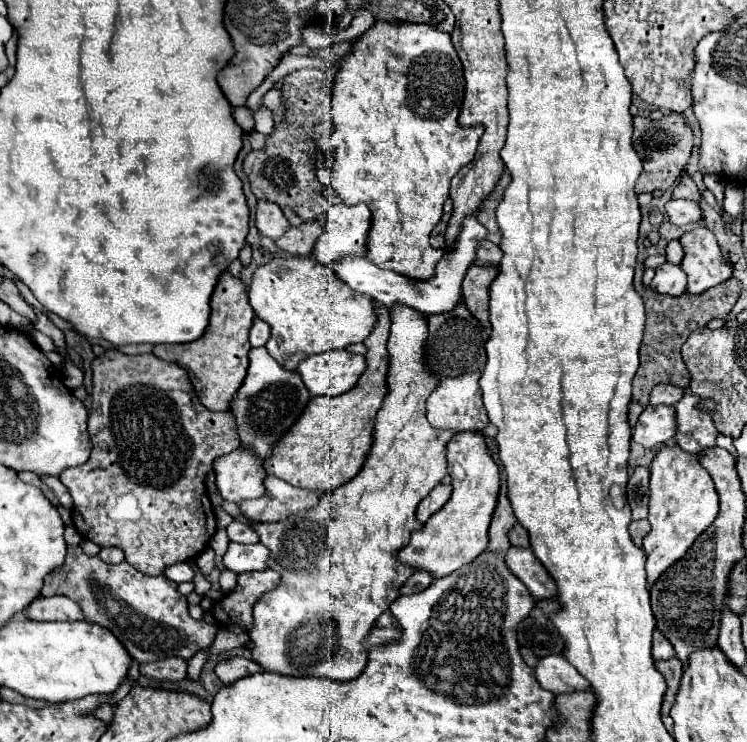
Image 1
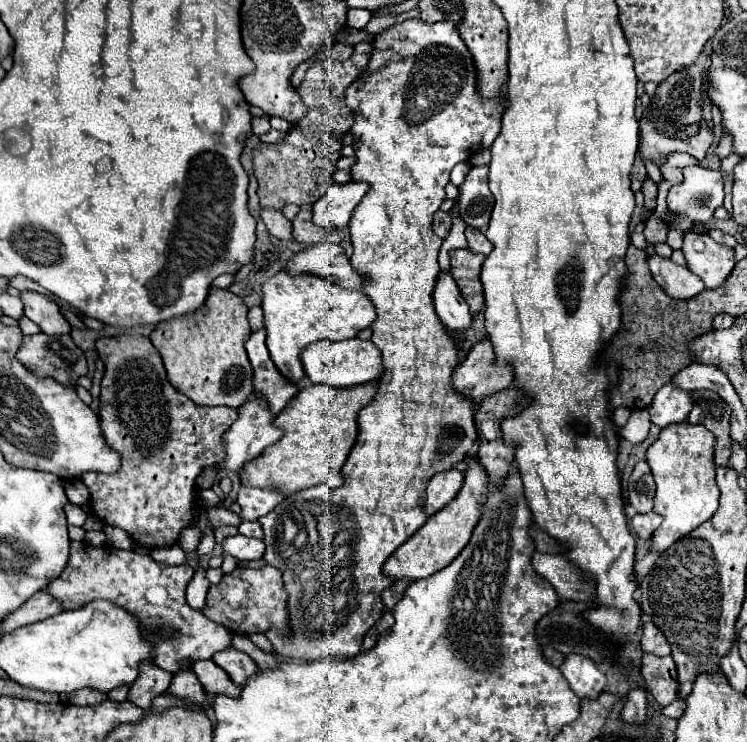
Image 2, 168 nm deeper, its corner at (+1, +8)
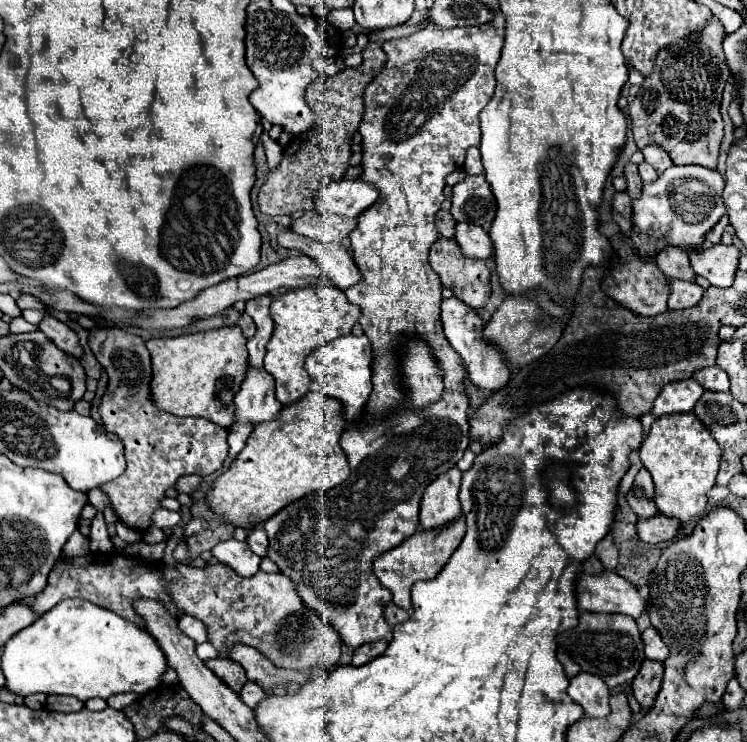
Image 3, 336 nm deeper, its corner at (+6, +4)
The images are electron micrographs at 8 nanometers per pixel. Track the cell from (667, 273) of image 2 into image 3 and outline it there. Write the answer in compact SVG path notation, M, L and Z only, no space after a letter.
M668 278L670 286L670 298L668 298L668 308L670 310L684 310L692 308L700 302L704 288L700 288L696 282L684 282L676 278Z

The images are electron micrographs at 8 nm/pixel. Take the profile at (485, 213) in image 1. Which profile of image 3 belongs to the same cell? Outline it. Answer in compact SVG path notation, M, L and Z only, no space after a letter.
M484 174L466 176L452 188L450 214L456 222L472 222L484 226L496 214L496 200L484 182Z

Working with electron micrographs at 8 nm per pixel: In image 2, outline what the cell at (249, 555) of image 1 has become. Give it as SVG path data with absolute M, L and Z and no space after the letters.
M243 534L237 536L229 536L223 542L223 550L225 554L243 560L243 562L251 562L251 560L261 560L263 552L265 552L265 544L263 540L257 538L247 538Z

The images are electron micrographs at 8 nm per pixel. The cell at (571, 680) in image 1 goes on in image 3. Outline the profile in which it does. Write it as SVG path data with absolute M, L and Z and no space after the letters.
M580 672L570 680L568 694L574 702L578 702L584 708L586 716L592 716L592 718L608 716L610 690L602 678L588 672Z

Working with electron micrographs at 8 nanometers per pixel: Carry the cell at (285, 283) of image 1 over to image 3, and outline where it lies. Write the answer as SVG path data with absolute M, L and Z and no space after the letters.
M310 286L288 290L282 296L274 296L270 304L274 320L274 332L266 344L264 370L274 376L276 398L286 406L300 400L310 388L310 374L304 370L304 358L316 348L350 334L352 326L360 320L360 308L350 304L346 294L336 286Z

